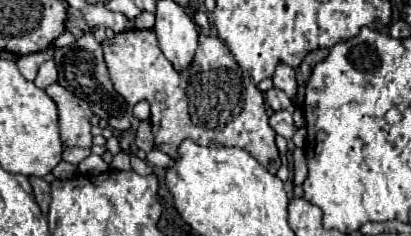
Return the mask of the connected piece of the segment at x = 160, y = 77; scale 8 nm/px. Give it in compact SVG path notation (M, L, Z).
M134 29L128 33L120 33L112 41L106 39L102 43L102 47L104 47L104 59L108 65L108 73L110 73L112 85L118 91L118 95L122 95L130 107L136 105L140 99L146 99L150 103L150 107L152 107L150 121L152 121L156 149L174 157L178 145L184 139L192 139L192 141L196 141L200 145L208 145L208 147L242 147L258 163L262 163L270 173L278 171L280 157L278 157L278 149L274 143L276 133L268 125L268 115L266 115L262 91L254 85L250 73L240 69L240 65L236 63L236 59L228 51L228 47L216 35L200 37L196 61L184 73L174 71L172 63L160 51L154 31Z

